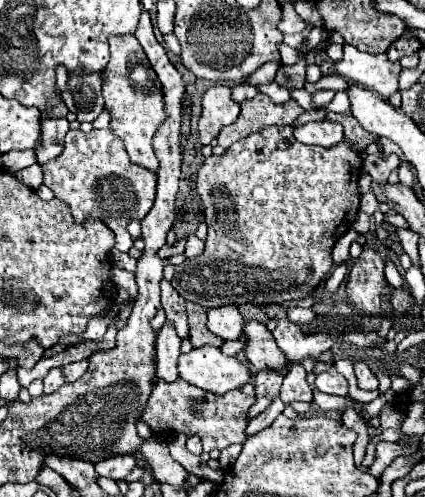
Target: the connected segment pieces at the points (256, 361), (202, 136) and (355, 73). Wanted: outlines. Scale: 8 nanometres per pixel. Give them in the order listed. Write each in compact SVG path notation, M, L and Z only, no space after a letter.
M251 320L243 326L243 332L247 336L245 356L255 370L281 372L287 368L287 360L285 360L283 352L277 348L273 334L267 330L267 326Z
M215 84L204 94L202 114L199 120L199 140L201 144L211 144L219 134L219 128L231 124L239 116L239 104L231 100L231 88L225 84Z
M349 44L343 46L343 58L339 62L335 62L335 72L343 78L353 80L355 84L361 84L373 92L377 92L383 98L389 98L393 92L397 92L397 80L399 80L399 72L401 72L401 64L399 62L389 62L385 54L369 54L369 52L361 52Z

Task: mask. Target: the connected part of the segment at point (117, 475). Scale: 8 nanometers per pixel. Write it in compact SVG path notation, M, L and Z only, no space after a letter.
M115 456L115 458L109 458L101 464L95 464L97 474L111 478L111 480L123 480L133 468L135 468L133 456Z

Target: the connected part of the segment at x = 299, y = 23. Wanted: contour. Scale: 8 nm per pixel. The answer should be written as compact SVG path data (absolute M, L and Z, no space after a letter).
M283 2L281 8L283 8L283 20L279 22L279 30L283 34L295 34L307 30L307 22L295 12L293 2Z

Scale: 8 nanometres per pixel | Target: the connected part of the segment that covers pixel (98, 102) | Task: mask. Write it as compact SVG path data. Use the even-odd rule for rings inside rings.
M103 72L69 76L69 88L75 98L79 122L93 122L103 112L101 80L103 80Z

